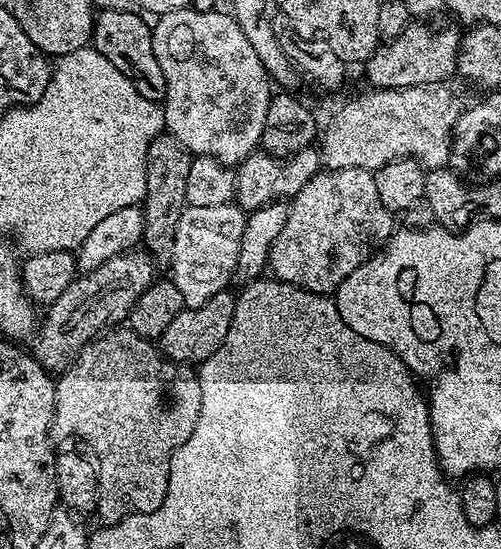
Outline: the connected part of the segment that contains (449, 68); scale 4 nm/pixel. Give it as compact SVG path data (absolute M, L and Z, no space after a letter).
M413 21L397 37L380 42L379 48L365 61L367 67L367 79L372 88L381 90L399 90L407 86L429 85L450 80L450 75L456 74L455 66L459 60L459 40L461 31L455 27L430 27L427 21Z

